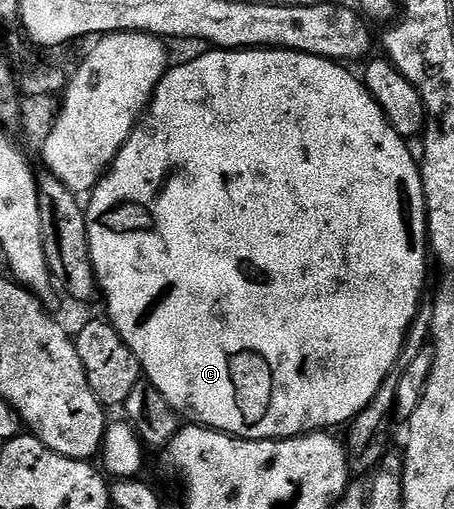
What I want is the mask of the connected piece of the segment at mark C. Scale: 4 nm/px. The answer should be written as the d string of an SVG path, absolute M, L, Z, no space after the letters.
M209 49L209 50L206 50L206 52L207 52L207 53L206 53L206 55L201 55L201 56L199 56L199 57L198 57L198 59L189 59L189 60L187 60L187 61L186 61L186 63L181 63L181 64L179 64L179 65L178 65L178 67L173 67L173 66L170 66L170 67L169 67L169 68L168 68L168 70L166 70L166 72L165 72L165 75L164 75L164 76L163 76L163 77L162 77L162 78L161 78L161 80L160 80L160 81L159 81L159 85L158 85L158 86L157 86L157 87L156 87L156 89L155 89L155 90L154 90L154 91L153 91L153 97L152 97L152 99L150 99L150 100L149 100L149 106L148 106L148 107L146 107L146 108L145 108L145 114L144 114L144 115L142 115L142 116L141 116L141 118L140 118L140 119L138 119L138 120L137 120L137 122L136 122L136 124L135 124L135 126L134 126L134 128L133 128L133 131L132 131L132 132L131 132L131 133L130 133L130 134L129 134L129 136L128 136L128 137L127 137L127 141L126 141L126 142L125 142L125 143L124 143L124 144L123 144L123 146L121 146L121 152L120 152L120 153L118 153L118 154L117 154L117 155L116 155L116 156L115 156L115 157L114 157L114 158L113 158L113 163L112 163L112 164L111 164L111 166L109 166L109 170L108 170L108 171L106 171L106 172L105 172L105 174L104 174L104 175L102 175L102 177L101 177L101 180L100 180L100 181L98 181L98 183L97 183L97 186L96 186L96 187L94 187L94 188L93 188L93 190L92 190L92 192L91 192L91 194L90 194L90 195L89 195L89 196L88 196L88 199L89 199L89 198L90 198L90 199L89 199L89 203L88 203L88 199L87 199L87 206L86 206L86 207L85 207L85 224L86 224L86 225L87 225L87 241L88 241L88 242L89 242L89 260L91 260L91 261L92 261L92 263L93 263L93 272L94 272L94 273L95 273L95 277L96 277L96 278L97 278L97 285L98 285L98 288L99 288L99 291L100 291L100 294L101 294L101 295L102 295L102 296L103 296L103 295L104 295L104 294L105 294L105 303L106 303L106 305L107 305L107 306L109 306L109 314L107 314L107 319L108 319L108 321L109 321L109 322L110 322L110 323L112 323L112 324L113 324L113 327L114 327L114 329L115 329L115 330L117 330L117 331L118 331L118 335L119 335L119 337L121 337L121 338L122 338L122 340L123 340L123 342L125 342L125 343L126 343L126 345L127 345L127 349L131 349L131 351L132 351L132 352L133 352L133 354L134 354L134 355L135 355L135 357L137 357L137 358L138 358L138 361L139 361L139 365L140 365L140 366L141 366L141 374L142 374L142 376L144 376L144 378L145 378L145 379L146 379L146 380L147 380L147 382L148 382L148 383L150 383L150 384L151 384L151 385L155 385L155 389L159 389L159 393L163 393L163 397L164 397L164 398L165 398L165 399L166 399L166 400L167 400L167 402L169 402L169 404L171 404L171 405L172 405L172 406L173 406L173 409L174 409L174 411L176 411L176 412L178 412L178 413L180 413L180 414L181 414L181 415L182 415L182 416L185 416L185 415L190 415L190 417L191 417L191 418L193 418L193 419L190 419L190 420L193 420L193 421L196 421L196 422L197 422L197 423L198 423L198 424L200 424L200 426L203 426L203 427L211 427L211 428L213 428L213 430L214 430L214 431L223 431L223 432L225 432L225 434L227 434L227 435L236 435L236 436L237 436L237 438L239 438L239 439L294 439L294 437L296 437L296 435L307 435L307 434L310 434L310 433L321 433L321 432L324 432L324 431L325 431L325 430L326 430L326 429L333 429L333 428L329 428L329 427L337 427L337 426L339 426L339 425L340 425L340 423L342 423L342 425L348 425L348 424L350 424L350 423L351 423L351 422L352 422L352 420L353 420L353 419L354 419L354 418L355 418L355 417L356 417L356 415L357 415L357 414L359 414L359 413L360 413L360 411L361 411L361 410L363 410L363 409L364 409L364 407L365 407L365 406L366 406L366 405L368 405L368 403L369 403L369 402L371 402L371 400L372 400L372 399L373 399L373 398L374 398L374 397L375 397L375 395L376 395L376 394L377 394L377 393L378 393L378 392L379 392L379 387L380 387L380 385L382 385L382 383L383 383L383 379L384 379L384 377L386 377L386 375L387 375L387 373L390 373L390 372L391 372L391 367L392 367L392 366L393 366L393 365L395 365L395 361L396 361L396 359L397 359L397 358L398 358L398 357L399 357L399 355L400 355L400 351L401 351L401 350L402 350L402 349L403 349L403 345L404 345L404 344L405 344L405 334L407 334L407 332L409 332L409 326L410 326L410 325L411 325L411 321L412 321L412 320L413 320L413 319L414 319L414 317L416 317L416 316L417 316L417 310L419 310L419 308L421 308L421 304L422 304L422 302L423 302L423 296L421 296L421 294L423 294L423 293L424 293L424 291L425 291L425 274L427 274L427 273L428 273L428 271L429 271L429 267L430 267L430 271L431 271L431 263L430 263L430 260L429 260L429 259L428 259L428 258L427 258L427 224L426 224L426 222L425 222L425 194L424 194L424 193L423 193L423 185L422 185L422 184L421 184L421 169L420 169L420 166L419 166L419 163L418 163L418 160L416 160L416 159L413 159L413 158L412 158L412 157L411 157L411 153L410 153L410 152L409 152L409 145L408 145L408 142L407 142L407 141L406 141L406 139L405 139L405 138L403 138L403 137L402 137L402 136L401 136L401 135L400 135L400 134L399 134L399 133L395 133L395 129L394 129L394 128L393 128L393 126L392 126L392 125L390 125L390 123L389 123L389 122L388 122L388 121L387 121L387 117L386 117L386 116L385 116L385 114L384 114L384 113L383 113L383 109L382 109L382 108L381 108L381 106L380 106L380 105L379 105L379 104L378 104L378 103L377 103L377 102L376 102L376 101L375 101L375 97L371 97L371 93L370 93L370 92L369 92L369 91L368 91L368 89L366 89L366 87L365 87L365 84L364 84L364 82L362 82L362 80L361 80L361 79L360 79L360 78L358 78L358 76L357 76L357 79L356 79L356 77L355 77L355 76L353 76L353 75L352 75L352 73L351 73L351 72L349 72L349 71L348 71L348 69L347 69L347 68L345 68L345 67L348 67L348 66L345 66L345 65L342 65L342 64L341 64L341 63L340 63L340 62L337 62L337 61L334 61L334 60L331 60L331 59L325 59L325 58L323 58L323 56L322 56L322 55L308 55L308 54L307 54L307 53L303 53L303 52L302 52L302 51L287 51L287 50L284 50L284 49L242 49L242 50L239 50L239 51L226 51L226 50L224 50L224 49Z

